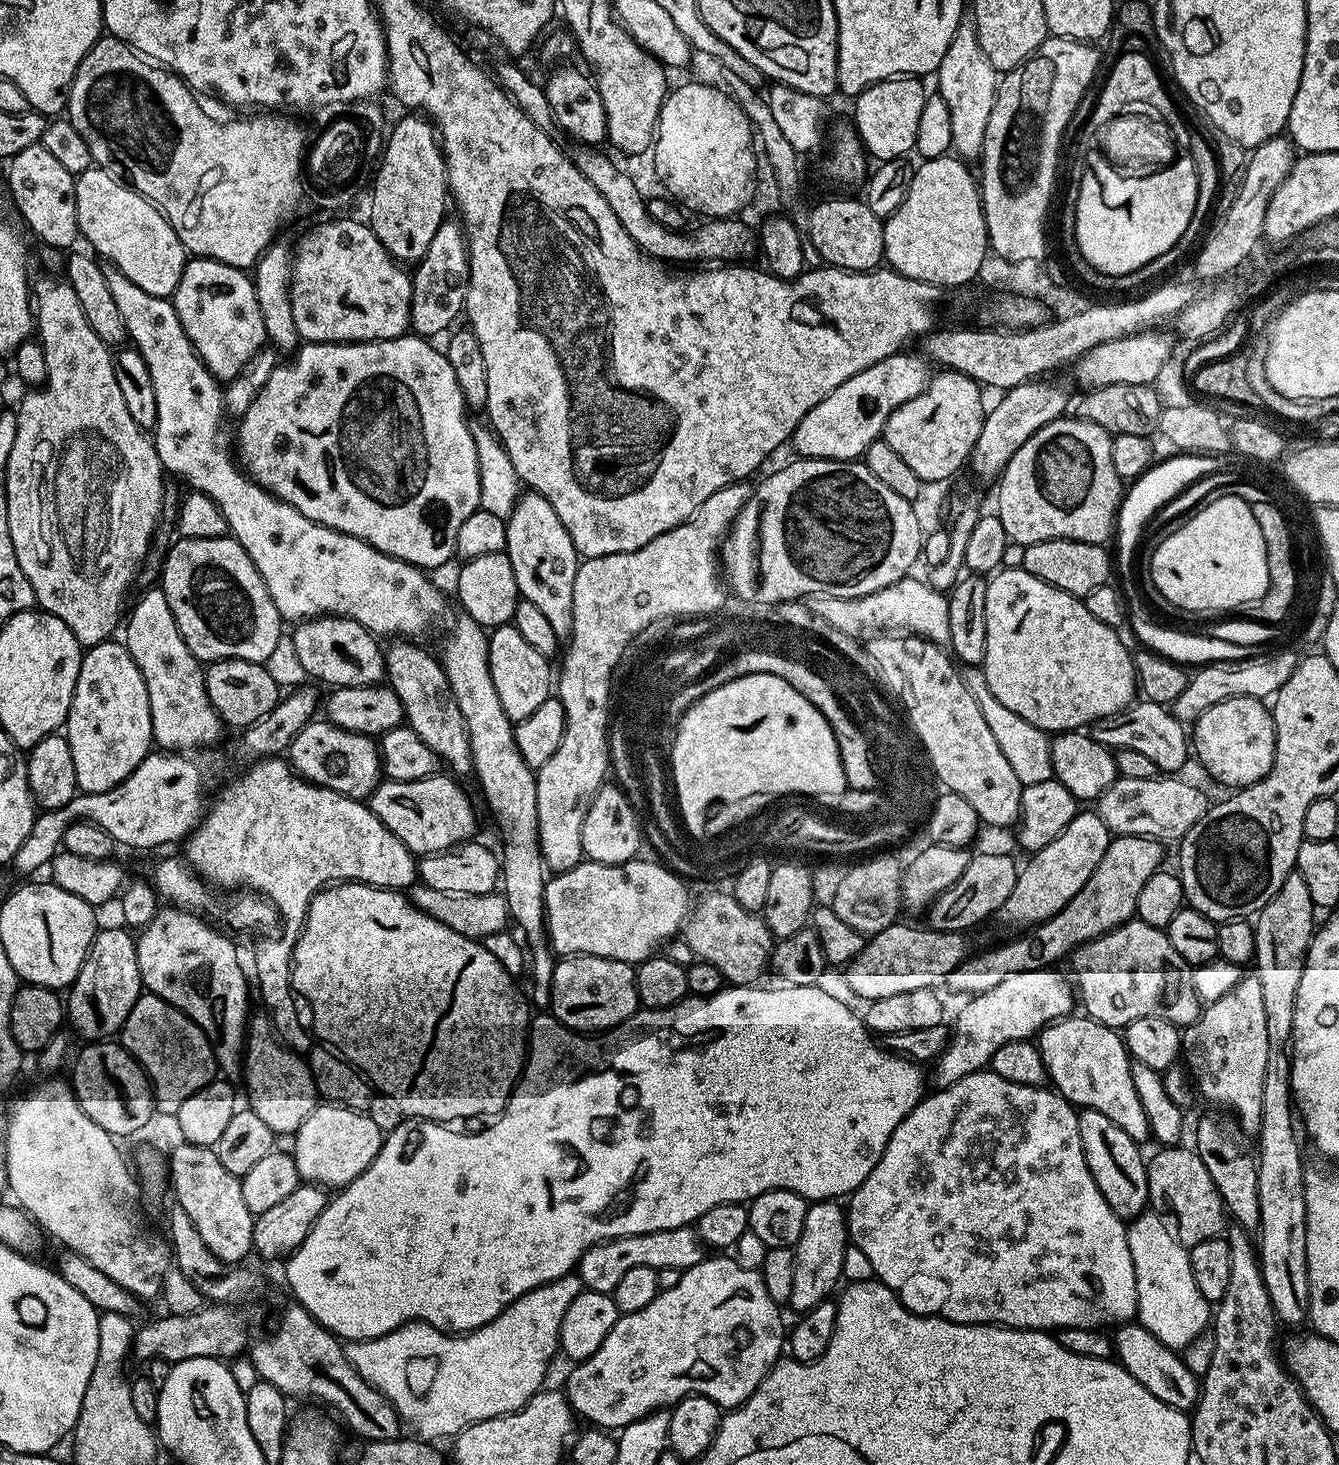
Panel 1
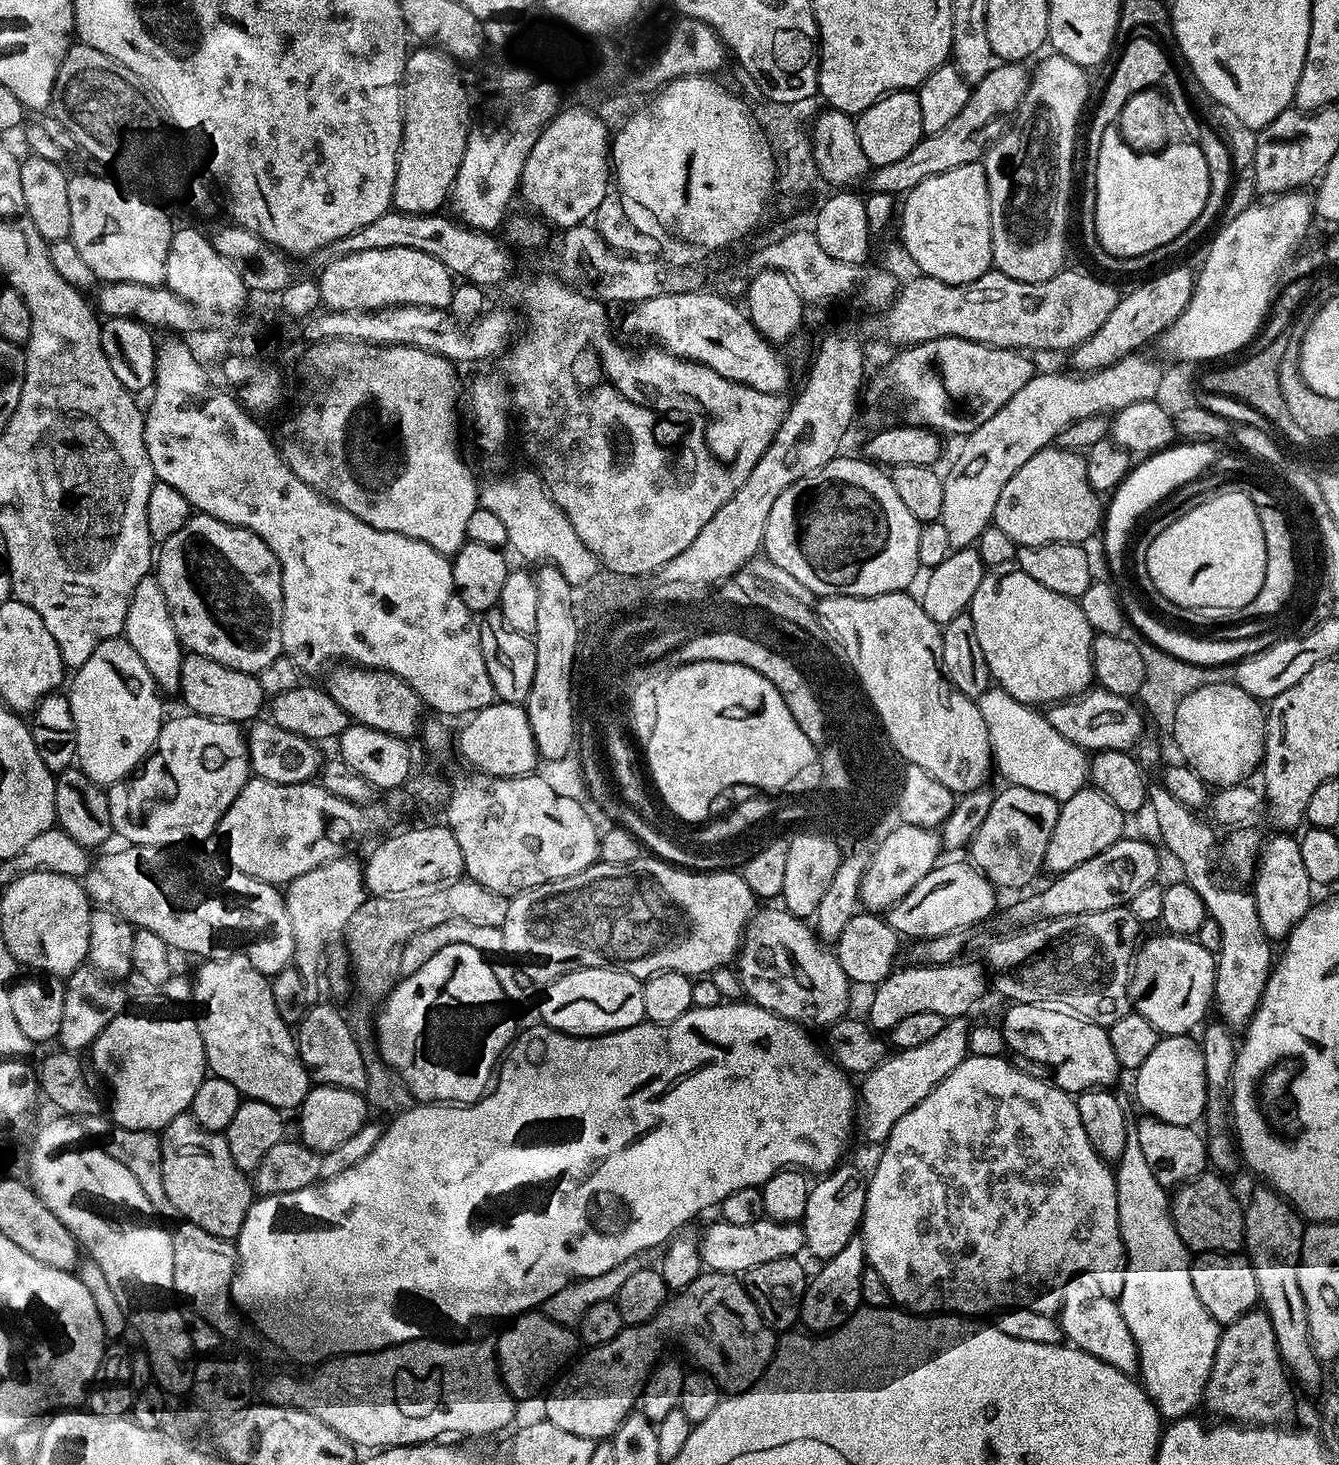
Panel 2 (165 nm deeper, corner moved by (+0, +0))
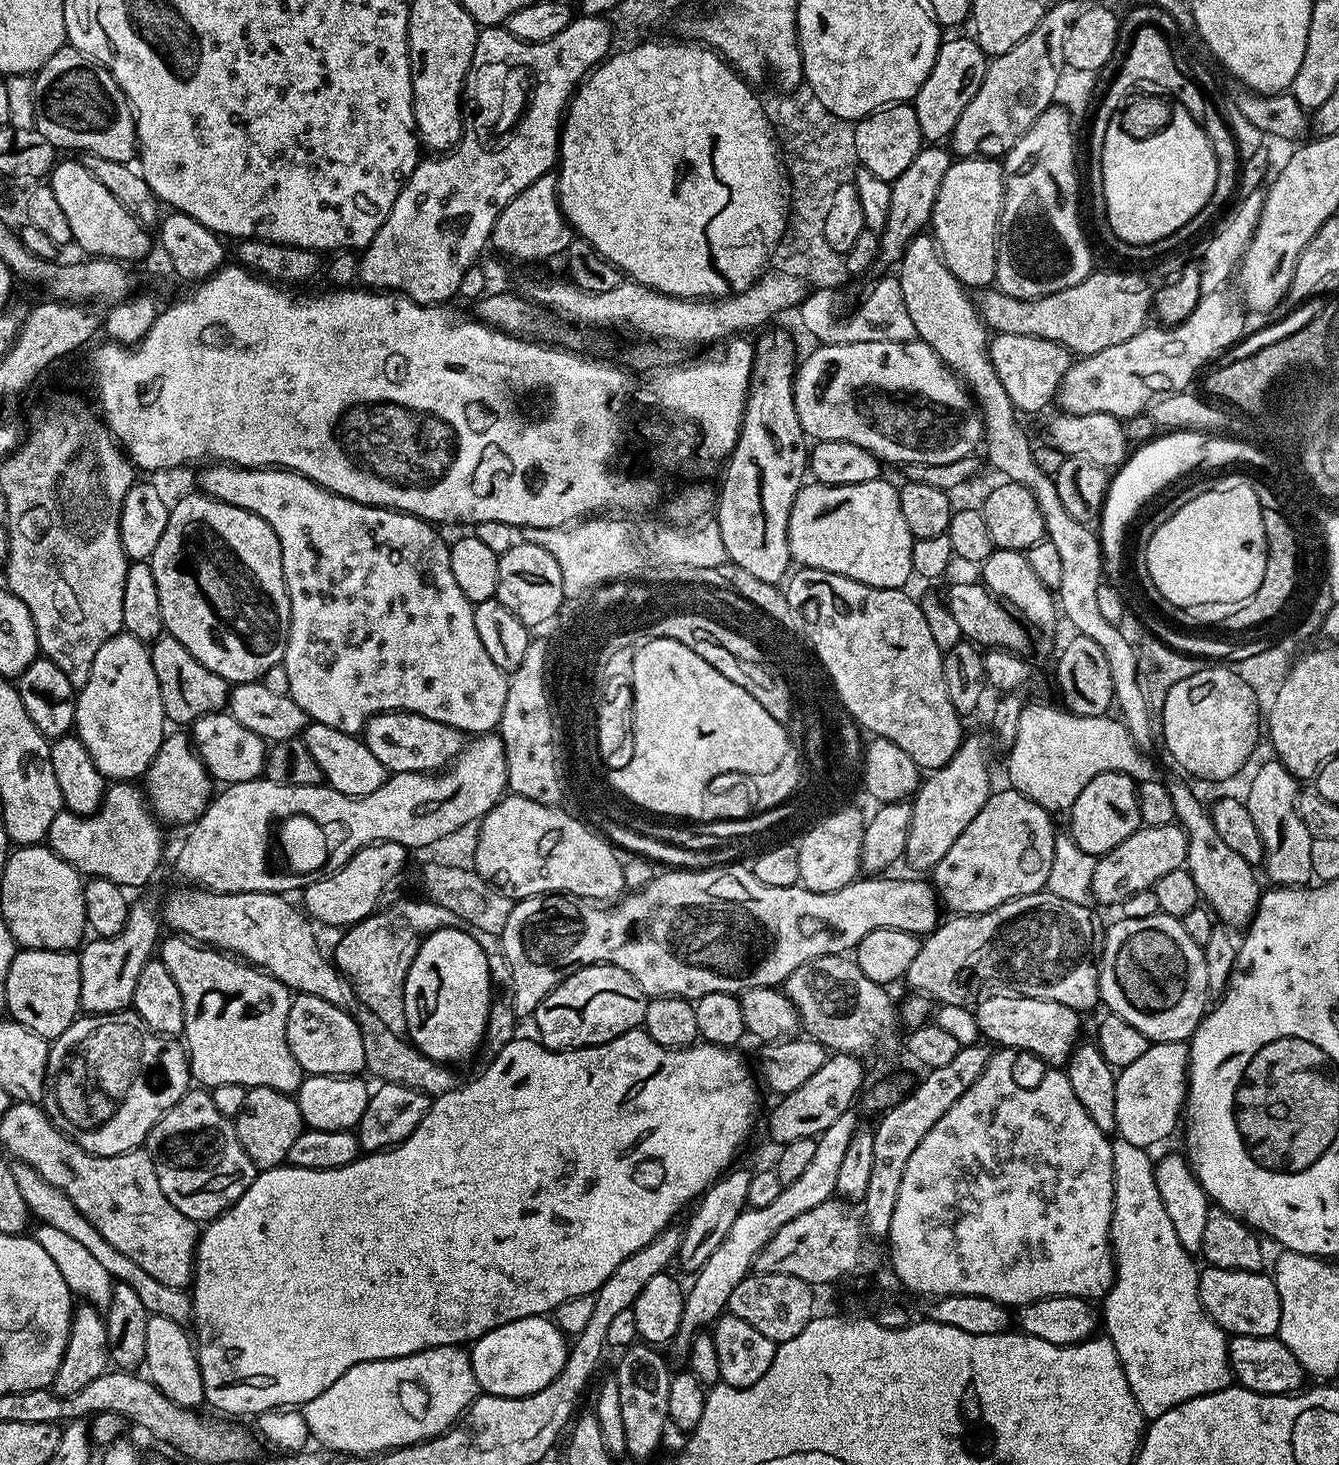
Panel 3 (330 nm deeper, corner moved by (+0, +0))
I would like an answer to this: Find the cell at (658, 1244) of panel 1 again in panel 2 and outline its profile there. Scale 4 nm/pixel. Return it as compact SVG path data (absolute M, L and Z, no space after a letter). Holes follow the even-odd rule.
M767 1218L750 1222L750 1226L734 1226L734 1222L722 1219L715 1223L698 1236L700 1263L712 1274L745 1274L751 1268L775 1259L799 1257L806 1248L804 1230L799 1223L783 1224Z

